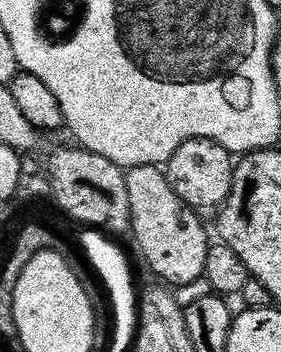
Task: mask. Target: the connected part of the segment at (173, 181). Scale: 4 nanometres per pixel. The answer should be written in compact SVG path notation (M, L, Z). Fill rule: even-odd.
M193 137L180 143L180 147L172 151L172 155L164 162L164 172L168 187L172 187L176 195L180 195L180 199L190 210L199 215L214 215L225 203L229 188L232 187L235 162L235 158L220 143Z

